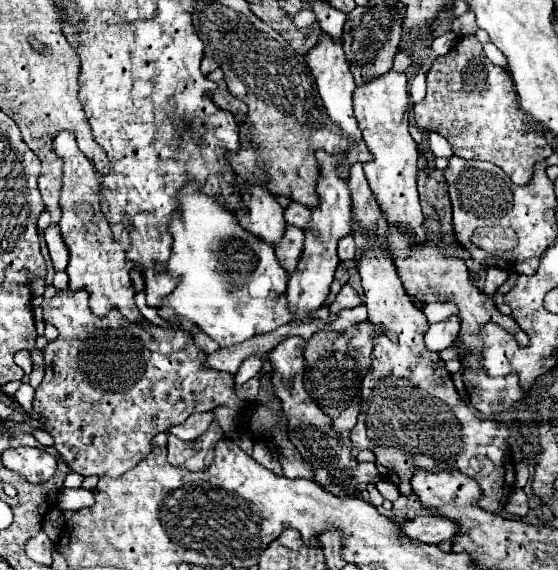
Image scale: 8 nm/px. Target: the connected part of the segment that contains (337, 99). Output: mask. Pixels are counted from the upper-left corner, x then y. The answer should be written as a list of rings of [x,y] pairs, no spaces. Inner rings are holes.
[[[321,34],[317,46],[313,46],[307,54],[305,54],[305,62],[309,64],[315,80],[317,80],[317,88],[319,88],[319,96],[327,108],[329,118],[343,130],[343,134],[347,138],[355,138],[361,140],[361,130],[357,126],[357,120],[353,118],[353,102],[351,102],[351,94],[355,90],[355,80],[353,74],[349,70],[349,62],[345,62],[345,54],[343,54],[343,46],[341,40],[333,42],[329,38],[329,34]]]

